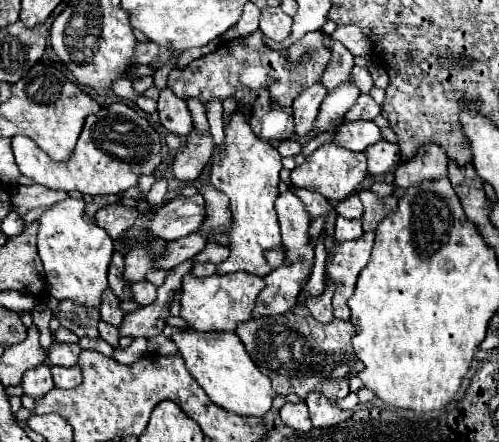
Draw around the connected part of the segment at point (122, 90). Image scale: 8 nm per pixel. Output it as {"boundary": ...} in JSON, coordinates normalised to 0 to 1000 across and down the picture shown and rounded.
{"boundary":[[[234,176],[234,186],[226,186],[222,195],[226,195],[226,208],[230,208],[238,222],[251,222],[251,226],[259,226],[259,231],[267,231],[267,226],[279,217],[279,213],[267,204],[259,176]]]}

